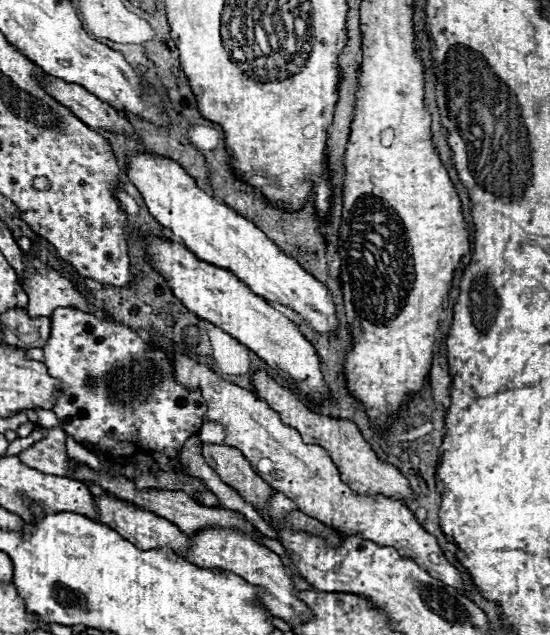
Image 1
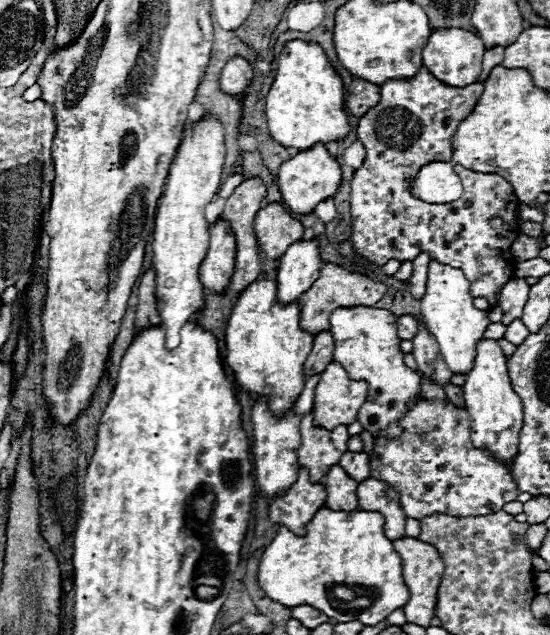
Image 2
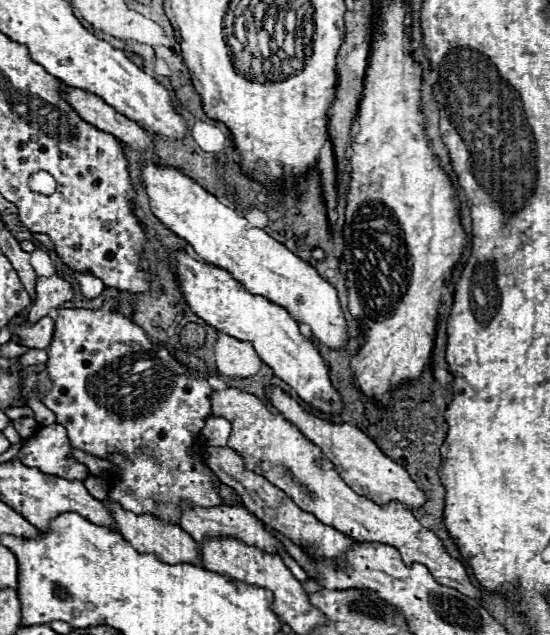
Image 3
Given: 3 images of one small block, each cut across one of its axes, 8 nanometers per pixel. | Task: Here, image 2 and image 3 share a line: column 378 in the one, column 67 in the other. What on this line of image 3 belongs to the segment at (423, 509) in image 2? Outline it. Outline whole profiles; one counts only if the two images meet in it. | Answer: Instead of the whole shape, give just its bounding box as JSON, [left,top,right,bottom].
[16,424,88,480]

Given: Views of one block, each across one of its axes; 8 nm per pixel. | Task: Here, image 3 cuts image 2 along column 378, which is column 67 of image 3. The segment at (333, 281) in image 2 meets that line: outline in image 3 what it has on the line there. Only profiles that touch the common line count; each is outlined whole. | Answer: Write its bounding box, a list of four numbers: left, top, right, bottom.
[28,276,74,324]

